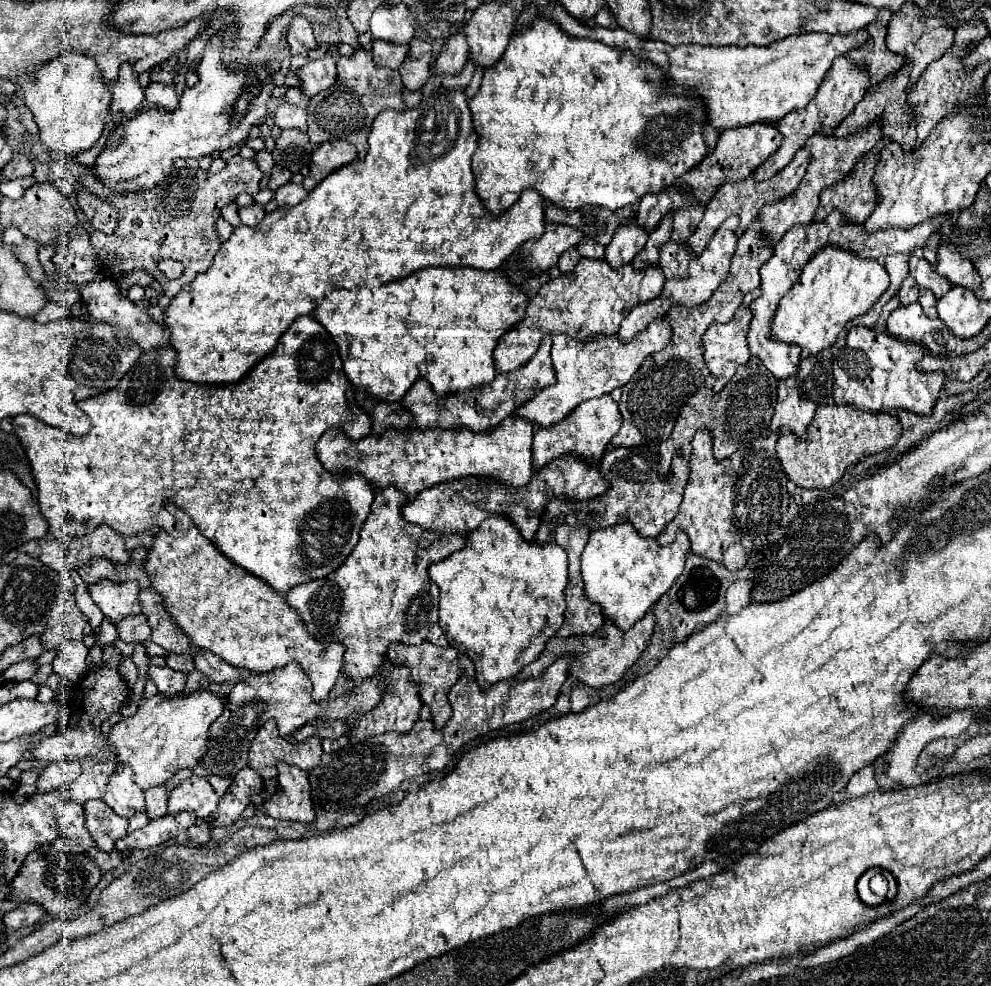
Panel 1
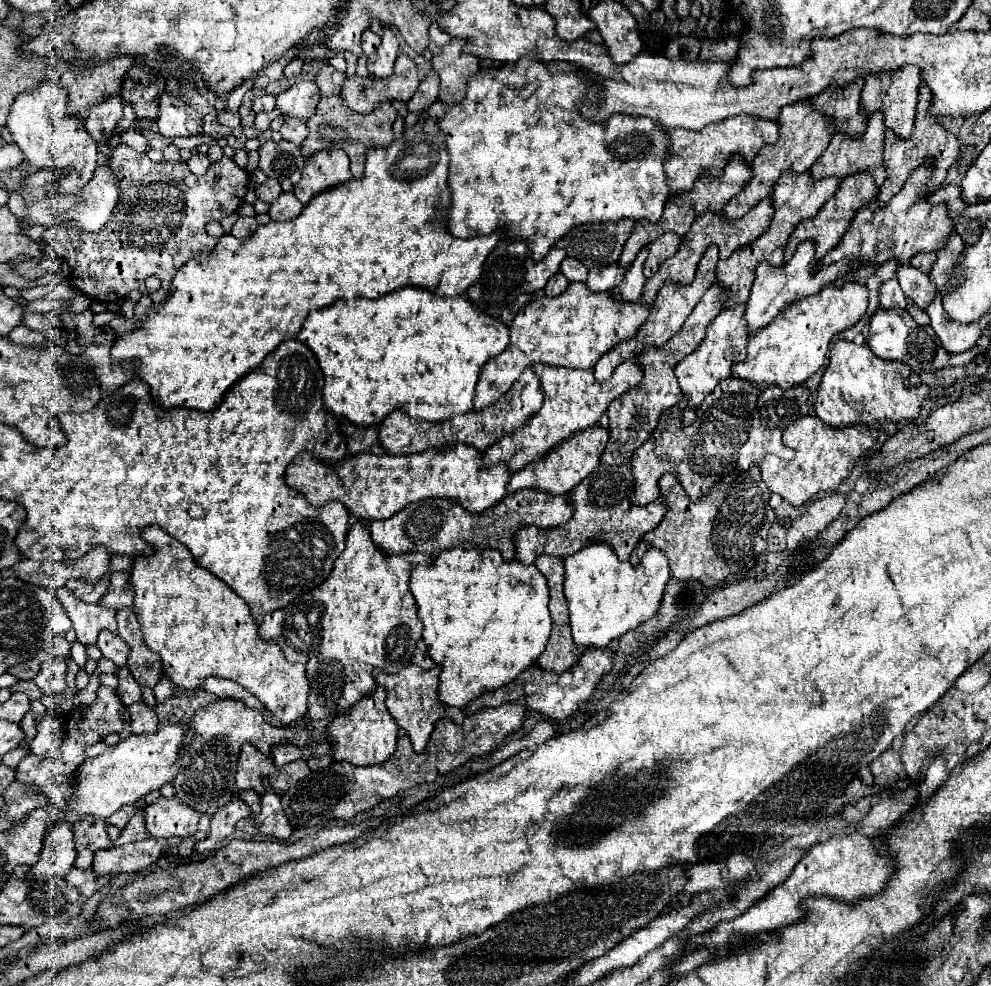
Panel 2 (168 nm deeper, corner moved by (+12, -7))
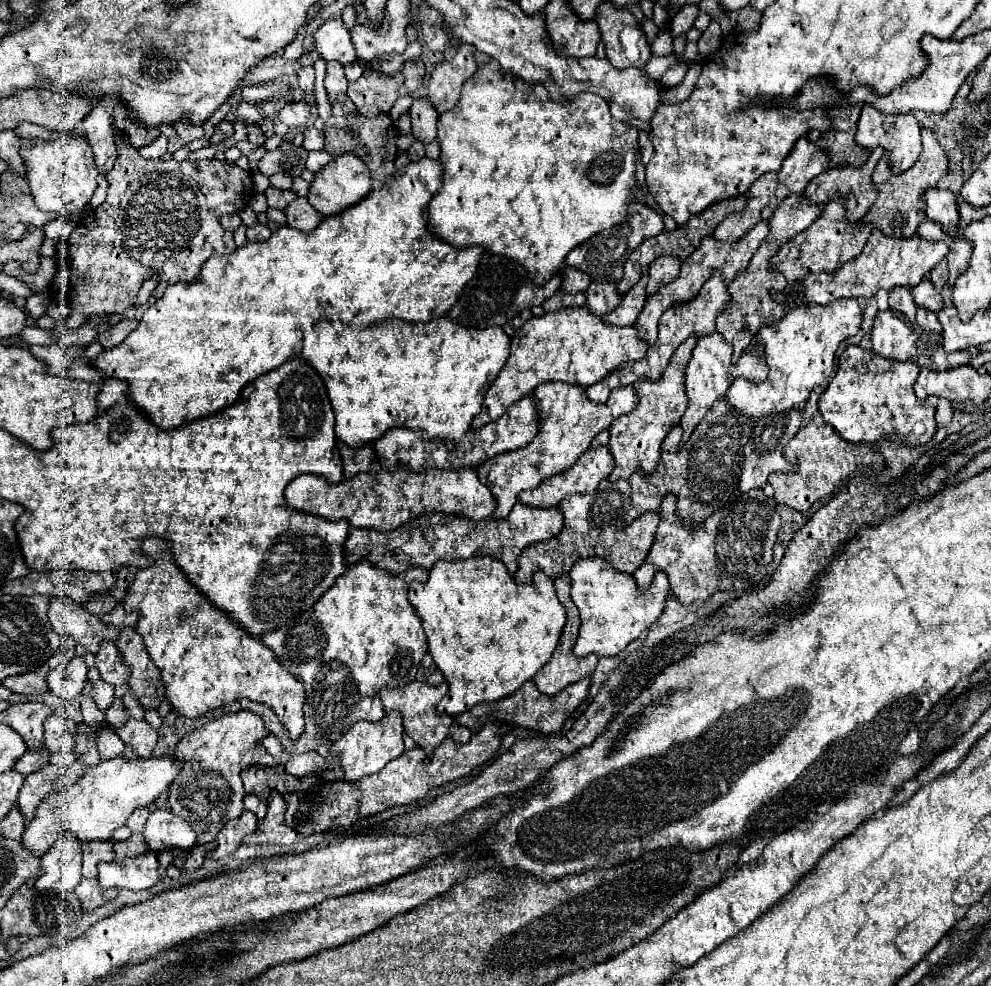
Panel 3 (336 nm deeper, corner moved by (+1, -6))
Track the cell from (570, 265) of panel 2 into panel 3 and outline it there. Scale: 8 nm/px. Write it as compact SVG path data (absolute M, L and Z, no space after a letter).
M570 267L564 269L560 291L564 291L564 293L578 293L578 291L586 291L588 285L590 285L588 275L584 275L582 271L570 269Z

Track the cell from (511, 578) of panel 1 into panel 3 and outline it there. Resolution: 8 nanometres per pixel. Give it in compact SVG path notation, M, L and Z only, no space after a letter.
M488 557L436 563L426 583L410 585L408 601L422 619L422 629L428 637L428 653L448 683L448 695L438 703L436 711L452 715L460 715L478 703L498 701L516 693L548 663L566 623L566 611L556 597L554 581L536 573L532 583L516 583L498 559Z

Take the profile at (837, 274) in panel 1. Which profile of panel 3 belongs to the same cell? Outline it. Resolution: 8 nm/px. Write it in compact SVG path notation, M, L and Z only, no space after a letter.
M838 299L828 307L796 307L784 315L784 319L762 327L756 333L756 341L764 347L764 361L768 365L768 377L760 385L752 385L746 379L736 379L728 393L728 407L740 411L756 423L772 413L786 413L798 409L810 397L810 391L824 383L834 371L834 355L838 345L856 335L862 323L862 307L856 299Z

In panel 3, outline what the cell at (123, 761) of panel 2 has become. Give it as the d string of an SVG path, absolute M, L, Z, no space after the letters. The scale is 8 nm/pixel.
M124 755L100 761L84 771L84 775L70 787L56 791L52 799L44 799L38 807L36 819L26 825L22 835L22 847L42 857L60 833L72 833L82 843L86 841L112 841L114 831L120 829L134 809L148 807L154 799L166 791L180 771L180 763L172 757L162 759L126 759Z

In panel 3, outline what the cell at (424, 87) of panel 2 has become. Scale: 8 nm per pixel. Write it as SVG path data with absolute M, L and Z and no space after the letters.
M416 99L410 107L410 117L412 117L412 135L422 141L424 145L436 139L436 121L438 113L434 107L428 103L428 99Z

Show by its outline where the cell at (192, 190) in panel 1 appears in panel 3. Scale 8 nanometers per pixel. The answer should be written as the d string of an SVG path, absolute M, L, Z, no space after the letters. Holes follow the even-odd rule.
M120 139L116 141L116 149L118 157L114 169L106 175L110 183L108 197L98 209L87 213L68 237L68 268L58 269L48 291L52 301L66 303L80 311L84 319L124 313L136 303L142 283L152 275L158 275L158 281L164 285L186 283L200 273L200 267L208 257L230 255L236 245L232 241L232 231L220 225L220 217L224 213L238 213L252 195L252 175L234 163L216 159L194 163L188 159L182 163L176 159L148 161L138 153L138 149ZM128 255L130 259L138 259L138 265L128 265Z

